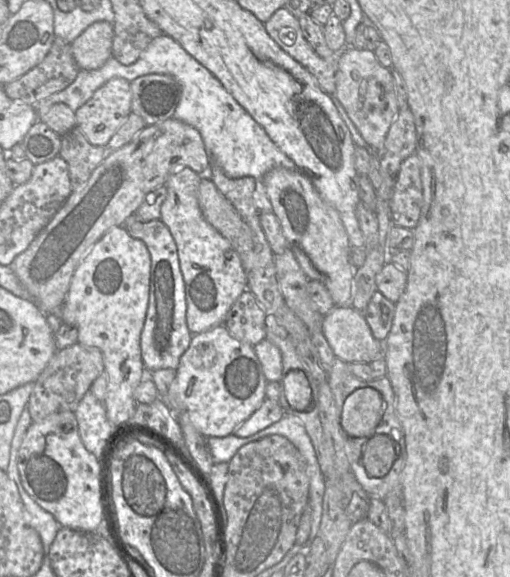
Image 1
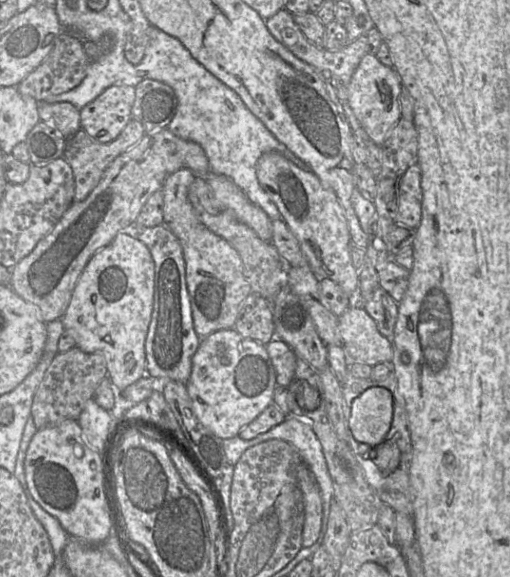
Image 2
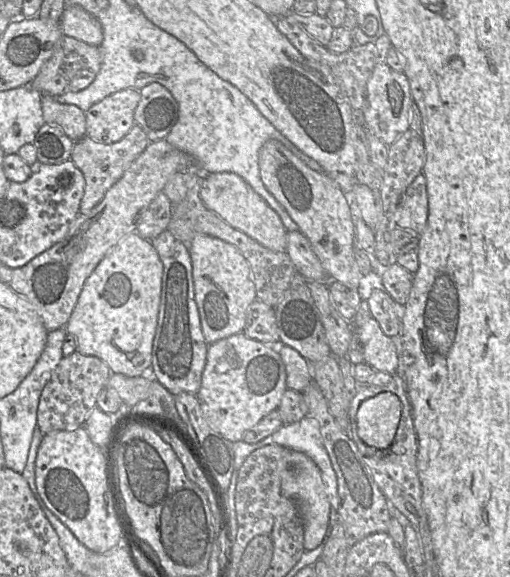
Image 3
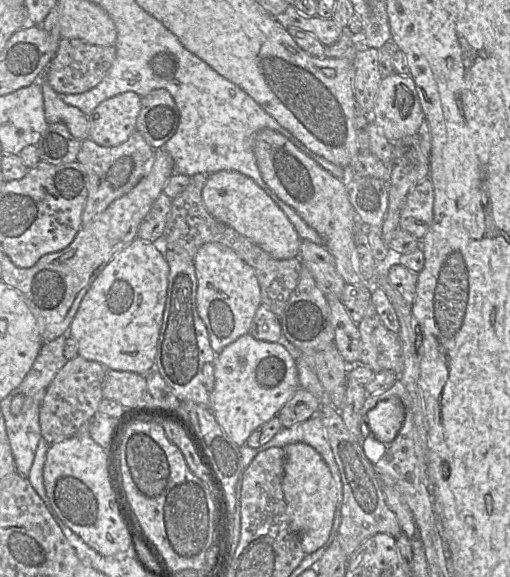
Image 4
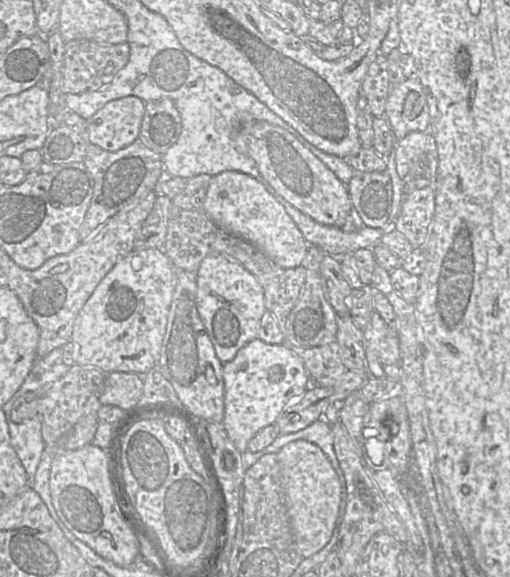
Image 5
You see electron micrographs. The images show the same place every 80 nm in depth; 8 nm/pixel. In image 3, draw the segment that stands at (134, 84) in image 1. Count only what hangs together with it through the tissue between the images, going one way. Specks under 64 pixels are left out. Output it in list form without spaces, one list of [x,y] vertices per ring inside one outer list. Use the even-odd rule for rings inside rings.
[[[157,82],[144,86],[135,109],[135,124],[146,133],[150,142],[165,139],[179,116],[179,107],[171,92]]]

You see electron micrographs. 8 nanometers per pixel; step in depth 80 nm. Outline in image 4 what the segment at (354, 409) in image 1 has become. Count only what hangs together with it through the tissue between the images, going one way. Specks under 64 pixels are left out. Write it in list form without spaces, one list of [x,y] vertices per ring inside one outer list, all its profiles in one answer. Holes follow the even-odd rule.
[[[397,396],[379,401],[366,413],[371,436],[383,444],[397,436],[404,421],[404,406]]]

